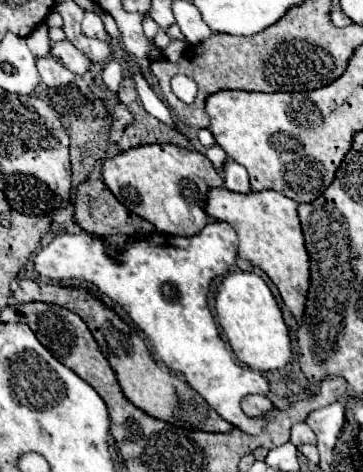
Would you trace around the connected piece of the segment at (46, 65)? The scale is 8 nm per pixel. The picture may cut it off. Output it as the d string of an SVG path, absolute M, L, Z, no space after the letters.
M53 56L37 58L37 70L47 86L65 86L75 80L75 74L63 68L63 64L59 64L59 60L55 60Z

